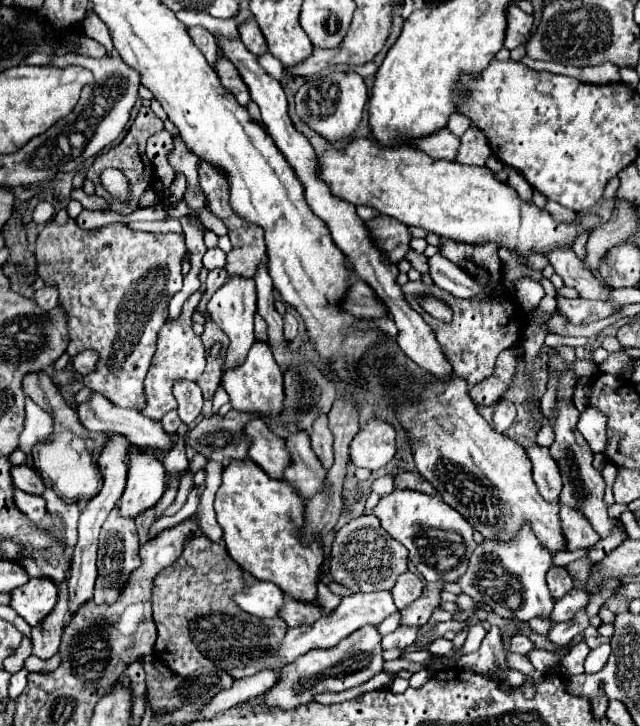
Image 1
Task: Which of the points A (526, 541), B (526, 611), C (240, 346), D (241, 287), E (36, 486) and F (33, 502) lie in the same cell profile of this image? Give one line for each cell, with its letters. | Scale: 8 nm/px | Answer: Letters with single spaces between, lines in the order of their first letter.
A B
C D
E
F

